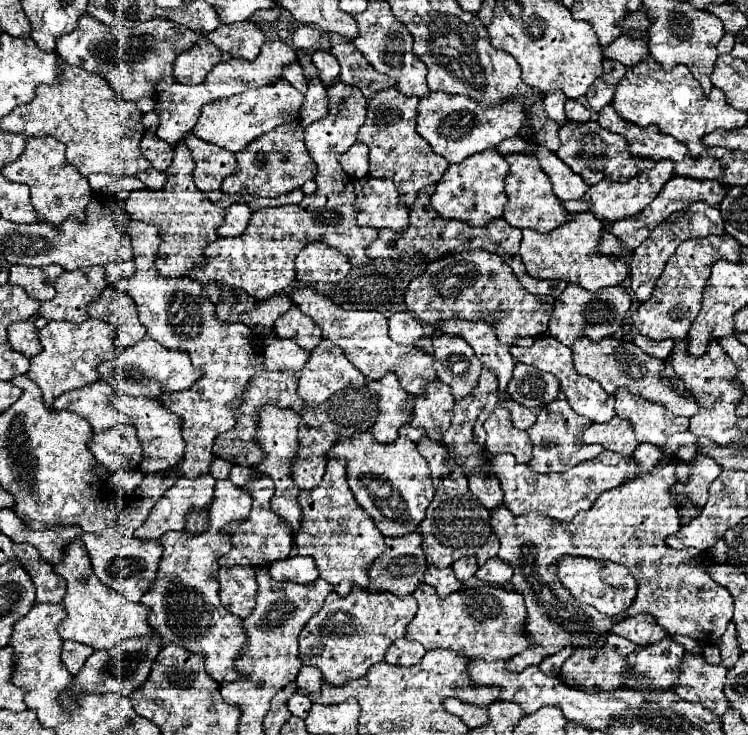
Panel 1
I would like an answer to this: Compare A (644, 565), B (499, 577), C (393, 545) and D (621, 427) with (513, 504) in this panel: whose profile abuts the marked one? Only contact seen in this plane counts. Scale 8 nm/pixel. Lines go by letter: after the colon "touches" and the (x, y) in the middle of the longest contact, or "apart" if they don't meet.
A: touches (576, 513)
B: apart
C: apart
D: touches (616, 453)

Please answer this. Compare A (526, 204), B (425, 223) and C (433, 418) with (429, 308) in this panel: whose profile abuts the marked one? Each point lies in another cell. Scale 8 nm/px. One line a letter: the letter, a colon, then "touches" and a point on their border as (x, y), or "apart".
A: apart
B: touches (503, 261)
C: apart

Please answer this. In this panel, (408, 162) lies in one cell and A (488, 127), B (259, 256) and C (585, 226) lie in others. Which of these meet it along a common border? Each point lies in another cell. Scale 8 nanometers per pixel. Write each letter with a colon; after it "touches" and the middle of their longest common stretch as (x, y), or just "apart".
A: touches (425, 139)
B: touches (363, 122)
C: apart

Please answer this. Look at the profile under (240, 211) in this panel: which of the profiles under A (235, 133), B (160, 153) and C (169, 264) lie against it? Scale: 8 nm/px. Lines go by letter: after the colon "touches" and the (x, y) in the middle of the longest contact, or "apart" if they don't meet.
A: apart
B: apart
C: touches (222, 223)

